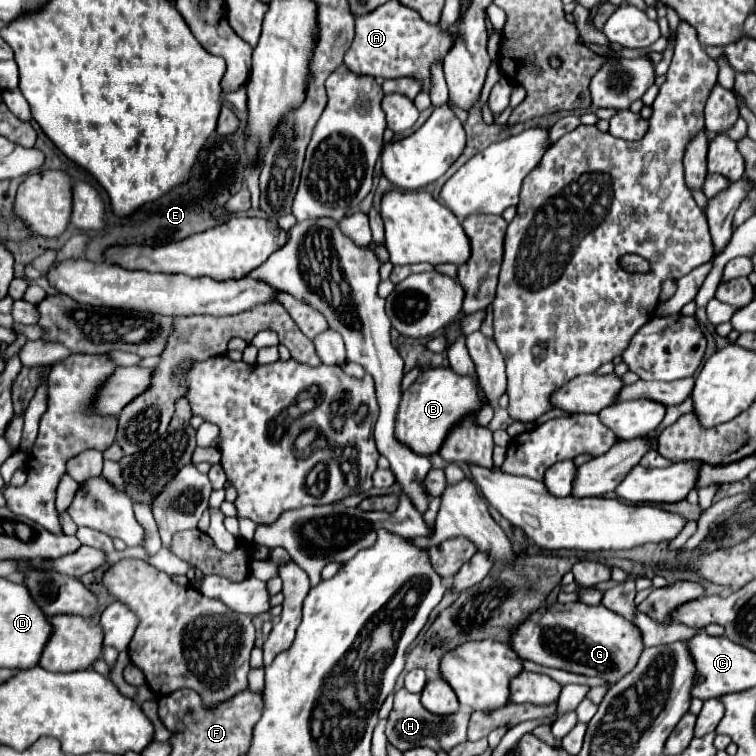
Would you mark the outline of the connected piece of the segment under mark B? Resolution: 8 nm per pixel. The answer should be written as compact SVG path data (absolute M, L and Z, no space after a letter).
M428 367L428 371L420 373L418 381L414 381L402 395L398 417L396 417L396 435L402 443L406 443L418 455L438 453L446 435L466 417L478 415L484 407L480 399L480 389L470 375L458 375L452 367Z

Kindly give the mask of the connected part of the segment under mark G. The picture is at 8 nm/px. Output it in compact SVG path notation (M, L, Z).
M554 603L534 611L524 623L516 625L512 631L510 647L522 657L534 663L564 669L570 673L580 673L588 677L602 677L610 683L622 679L638 663L642 645L640 629L626 621L624 617L608 611L602 605L590 607L584 603Z

